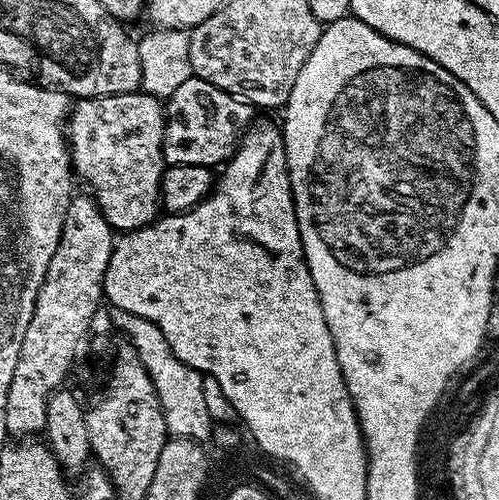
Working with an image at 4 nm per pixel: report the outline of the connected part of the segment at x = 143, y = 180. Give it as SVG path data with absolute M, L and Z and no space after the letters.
M138 90L117 95L102 95L98 99L76 99L74 110L68 116L66 134L72 153L75 178L92 186L91 194L113 232L139 231L153 222L161 210L160 182L166 170L162 149L164 108L165 104L159 98Z

